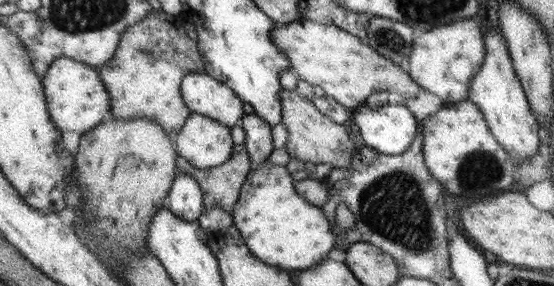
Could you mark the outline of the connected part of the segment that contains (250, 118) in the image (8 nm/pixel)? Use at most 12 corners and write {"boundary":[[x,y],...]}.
{"boundary":[[255,113],[240,126],[247,135],[251,171],[274,151],[273,127]]}

